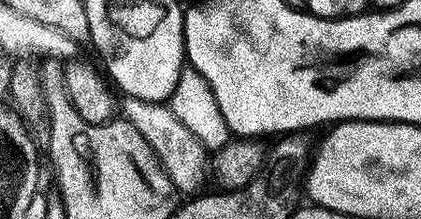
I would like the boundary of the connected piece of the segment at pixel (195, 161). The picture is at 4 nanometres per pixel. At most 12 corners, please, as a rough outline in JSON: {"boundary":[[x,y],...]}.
{"boundary":[[129,96],[121,116],[180,193],[209,180],[208,149],[166,103]]}

